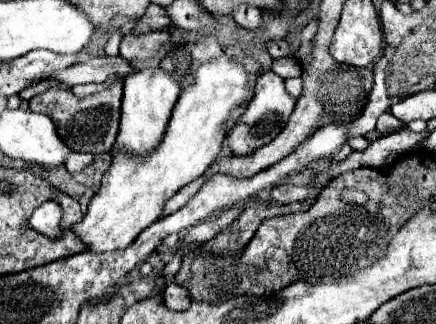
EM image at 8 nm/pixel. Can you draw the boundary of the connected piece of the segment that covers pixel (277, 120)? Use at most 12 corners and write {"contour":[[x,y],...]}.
{"contour":[[262,73],[228,133],[234,157],[254,153],[288,123],[284,79]]}

